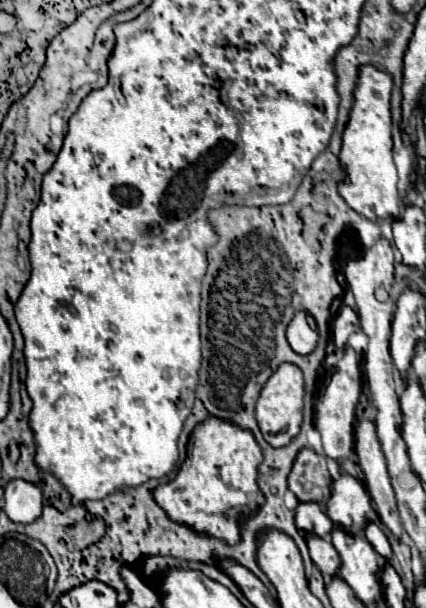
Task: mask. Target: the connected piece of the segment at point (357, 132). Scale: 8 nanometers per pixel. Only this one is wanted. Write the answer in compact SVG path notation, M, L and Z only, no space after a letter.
M371 65L359 67L355 105L345 127L345 139L341 149L341 163L347 169L347 179L339 183L339 193L353 211L375 223L381 223L383 219L395 221L401 217L397 197L397 169L393 163L391 143L391 87L393 79L385 71L377 71Z

